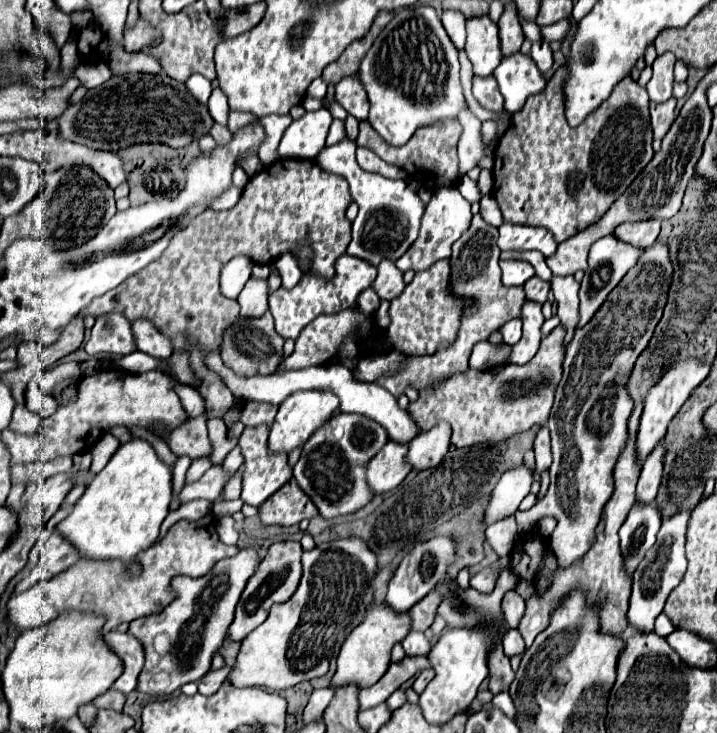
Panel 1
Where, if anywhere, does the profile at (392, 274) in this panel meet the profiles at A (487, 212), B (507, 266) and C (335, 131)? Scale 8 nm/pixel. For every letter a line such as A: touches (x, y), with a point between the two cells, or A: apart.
A: apart
B: apart
C: apart

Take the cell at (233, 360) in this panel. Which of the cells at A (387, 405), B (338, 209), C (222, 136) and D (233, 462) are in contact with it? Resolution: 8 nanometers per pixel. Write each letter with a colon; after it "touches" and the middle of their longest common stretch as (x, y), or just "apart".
A: touches (237, 373)
B: touches (224, 332)
C: apart
D: apart

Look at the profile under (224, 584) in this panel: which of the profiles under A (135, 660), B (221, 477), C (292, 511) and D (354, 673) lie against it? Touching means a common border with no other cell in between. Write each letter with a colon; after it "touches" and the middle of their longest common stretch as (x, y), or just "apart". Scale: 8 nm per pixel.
A: touches (143, 655)
B: apart
C: apart
D: apart

